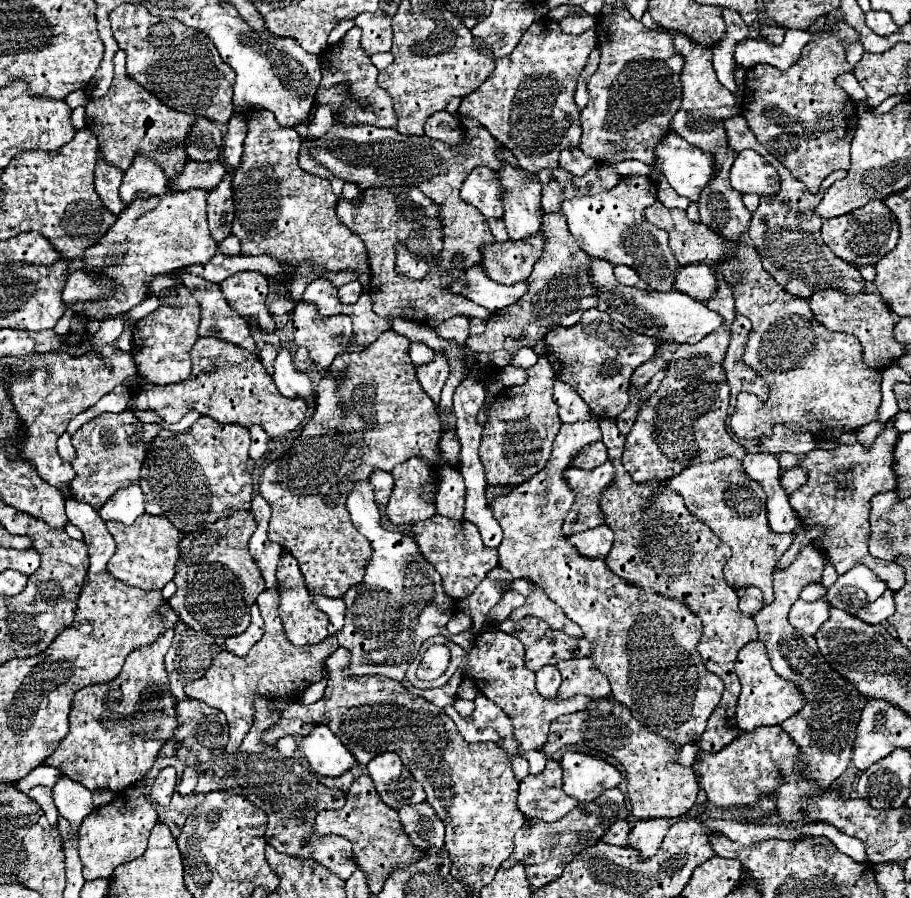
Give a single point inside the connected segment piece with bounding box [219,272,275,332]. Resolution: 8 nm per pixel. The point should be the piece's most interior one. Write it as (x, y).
(245, 292)

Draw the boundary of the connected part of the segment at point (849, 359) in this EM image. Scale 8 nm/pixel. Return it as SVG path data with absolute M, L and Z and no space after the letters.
M655 202L645 210L645 218L651 224L657 224L669 234L669 248L673 250L679 264L693 264L693 262L707 262L715 264L723 258L731 258L731 262L725 266L723 276L733 286L735 294L735 312L743 314L751 320L753 328L745 346L745 366L753 368L767 384L769 398L762 402L753 394L741 392L737 397L736 410L731 417L731 430L738 438L759 438L769 436L773 424L785 424L793 432L811 432L819 442L835 440L845 432L853 432L877 418L877 408L881 404L881 372L873 368L865 368L861 364L861 344L855 336L849 334L833 334L825 326L821 326L811 310L809 302L801 300L799 296L789 296L777 282L773 282L773 276L765 272L761 266L761 258L757 250L745 242L729 244L721 240L715 232L711 232L701 222L689 222L685 210L669 210L661 202Z

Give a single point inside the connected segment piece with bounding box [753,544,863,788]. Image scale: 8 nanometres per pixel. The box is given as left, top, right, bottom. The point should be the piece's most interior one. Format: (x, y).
(825, 728)

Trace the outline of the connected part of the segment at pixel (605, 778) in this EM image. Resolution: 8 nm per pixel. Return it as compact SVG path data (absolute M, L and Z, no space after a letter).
M567 750L559 764L563 768L565 794L579 802L591 802L621 782L621 772L595 756Z

